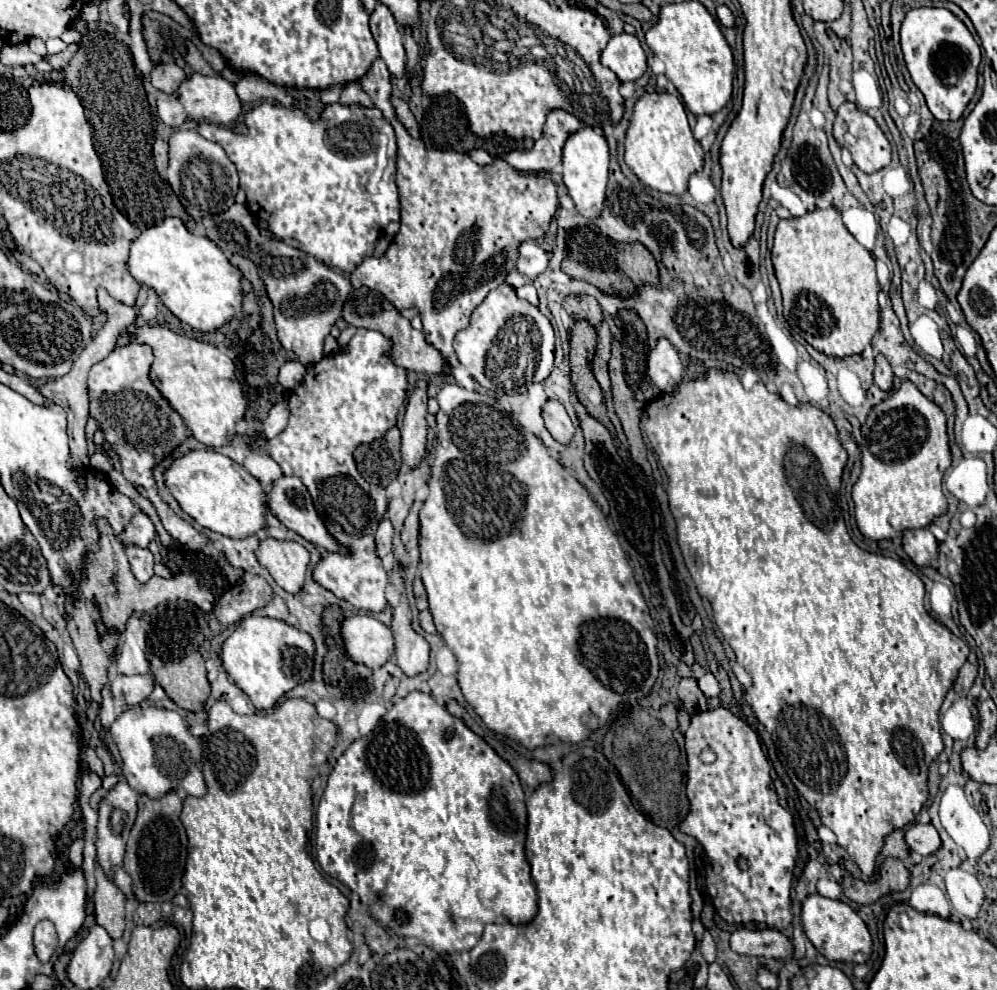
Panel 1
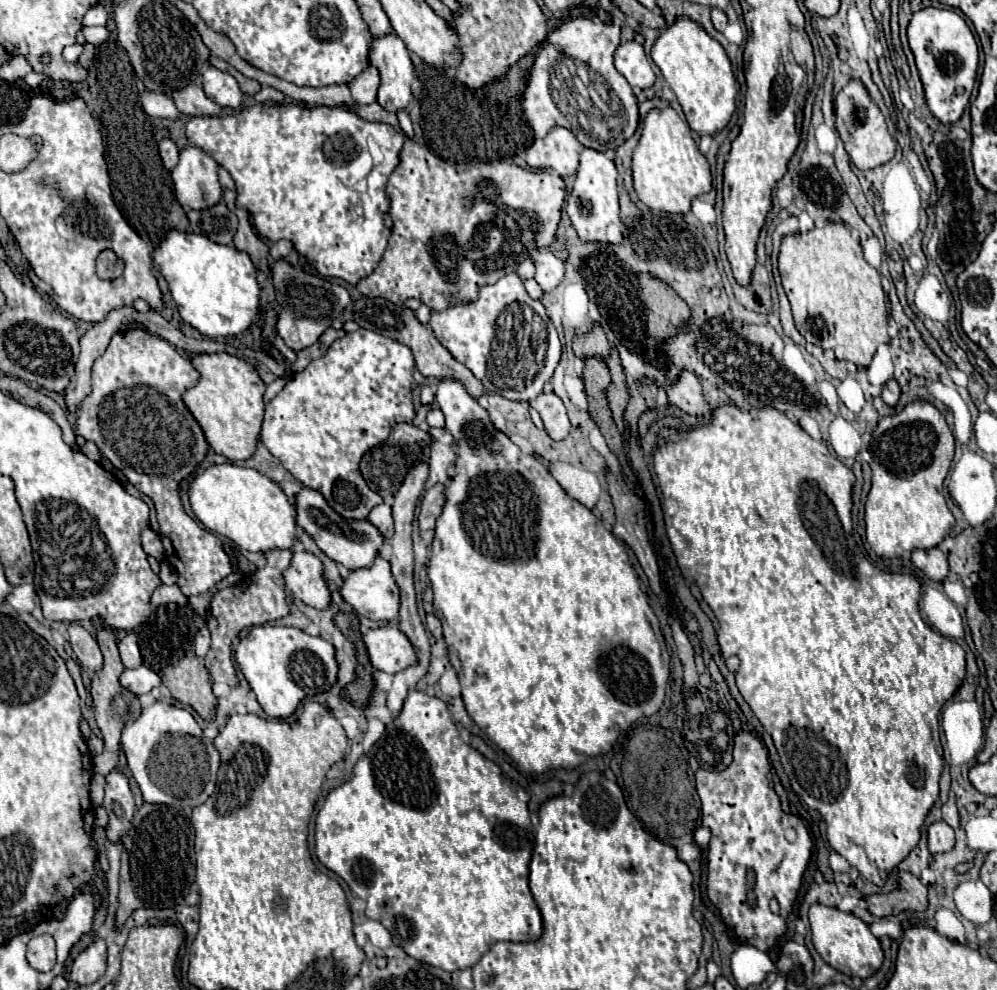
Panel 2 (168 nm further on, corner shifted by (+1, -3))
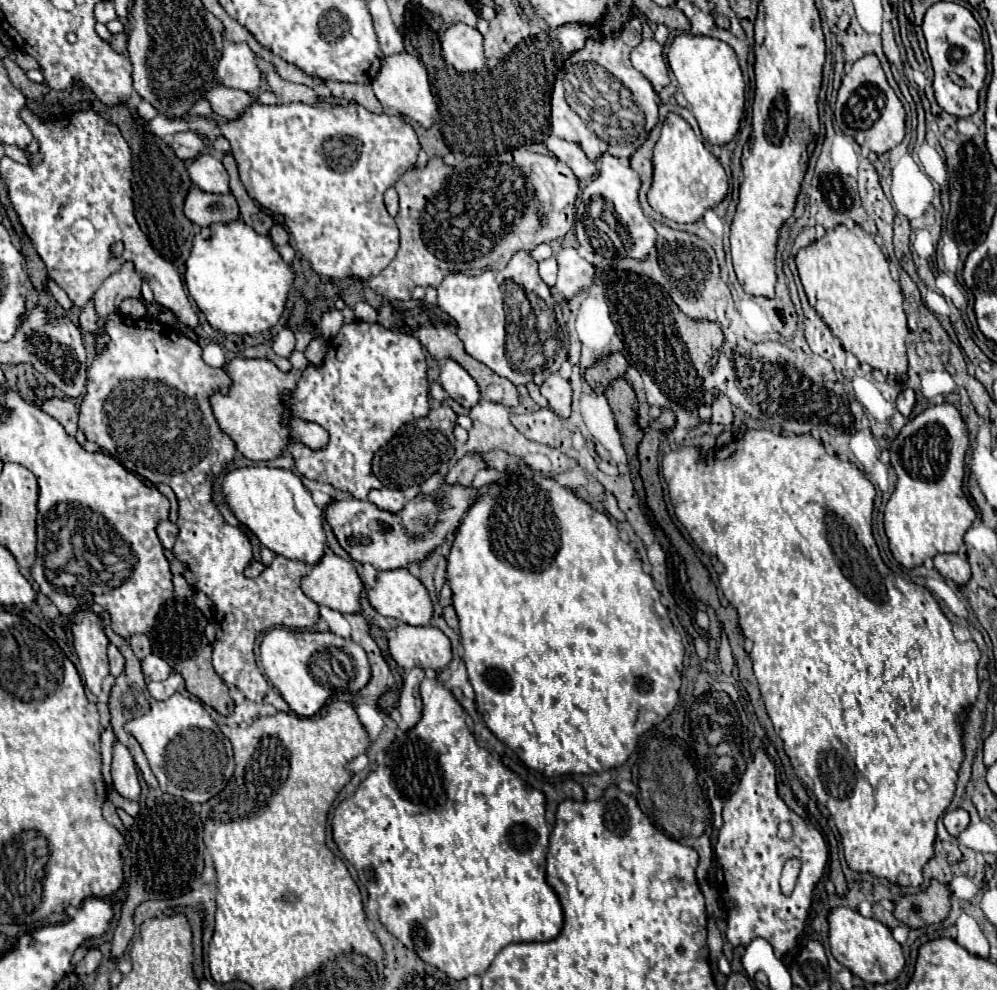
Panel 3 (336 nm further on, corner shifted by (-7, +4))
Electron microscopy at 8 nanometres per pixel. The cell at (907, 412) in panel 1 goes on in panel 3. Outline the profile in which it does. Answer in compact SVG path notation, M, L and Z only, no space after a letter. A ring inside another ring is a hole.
M952 404L922 410L892 440L890 464L896 472L896 488L884 508L884 530L890 552L902 566L918 566L938 552L958 552L964 532L976 518L962 490L966 448L968 432Z

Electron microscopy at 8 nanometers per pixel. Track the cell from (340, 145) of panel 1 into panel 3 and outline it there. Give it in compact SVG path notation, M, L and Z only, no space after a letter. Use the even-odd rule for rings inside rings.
M254 102L236 120L218 122L214 118L196 118L186 122L184 118L156 116L146 128L160 138L186 130L192 130L210 142L224 136L232 146L232 156L236 158L240 180L250 198L272 214L286 218L284 226L294 236L296 250L318 274L332 278L354 276L368 280L380 274L394 260L398 252L398 228L394 218L386 212L382 198L386 188L394 186L400 174L416 166L416 156L420 150L414 128L404 122L398 112L372 114L360 104L312 106L304 102L290 102L266 106Z

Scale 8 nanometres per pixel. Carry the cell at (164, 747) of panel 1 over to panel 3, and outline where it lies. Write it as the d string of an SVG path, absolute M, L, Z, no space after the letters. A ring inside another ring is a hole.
M176 692L166 702L154 700L148 714L130 720L124 728L140 742L162 792L202 804L216 796L232 778L234 756L230 740L196 698Z

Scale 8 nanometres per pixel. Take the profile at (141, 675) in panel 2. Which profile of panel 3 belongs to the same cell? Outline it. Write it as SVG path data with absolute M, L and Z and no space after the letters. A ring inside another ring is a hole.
M150 654L142 660L142 672L148 680L166 680L172 674L172 668L160 656Z

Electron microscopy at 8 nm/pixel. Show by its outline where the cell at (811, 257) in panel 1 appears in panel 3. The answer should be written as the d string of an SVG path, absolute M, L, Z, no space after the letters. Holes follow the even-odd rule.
M838 224L836 228L832 228L832 234L824 234L822 240L816 240L814 244L800 248L794 260L808 302L812 304L814 312L828 324L832 334L840 338L844 350L852 352L860 360L860 364L868 364L870 368L880 370L882 374L906 376L908 324L902 308L902 294L900 294L900 286L890 276L890 268L884 252L872 240L872 236L864 232L860 226L848 228L844 224Z

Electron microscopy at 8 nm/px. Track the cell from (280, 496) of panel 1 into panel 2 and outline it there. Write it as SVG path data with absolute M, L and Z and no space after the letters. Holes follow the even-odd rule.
M304 487L296 497L296 509L298 509L298 525L304 527L312 535L316 545L332 561L342 563L348 569L362 569L362 567L370 567L376 561L376 557L380 555L384 535L366 519L358 521L358 519L340 517L318 491Z

